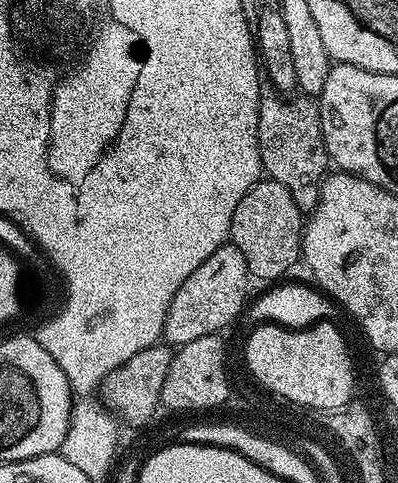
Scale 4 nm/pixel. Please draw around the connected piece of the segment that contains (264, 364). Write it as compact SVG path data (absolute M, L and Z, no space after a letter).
M261 323L261 333L258 337L253 337L253 342L251 343L251 359L253 359L253 369L256 377L261 377L262 383L273 385L279 392L286 393L287 399L309 401L313 404L314 410L328 411L343 408L349 401L354 400L355 397L355 393L353 393L353 357L349 354L349 345L345 342L344 335L331 324L332 323L318 323L310 325L308 328L283 331L282 327L278 324Z

